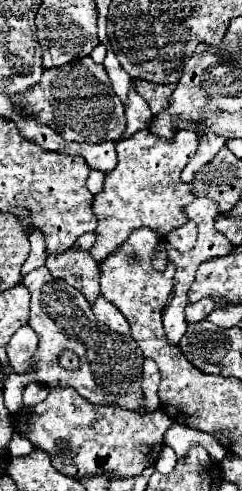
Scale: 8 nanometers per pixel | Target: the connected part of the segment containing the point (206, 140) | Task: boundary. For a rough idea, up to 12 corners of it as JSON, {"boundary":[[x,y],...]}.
{"boundary":[[198,134],[198,150],[180,174],[190,182],[194,172],[208,164],[220,150],[220,136]]}

